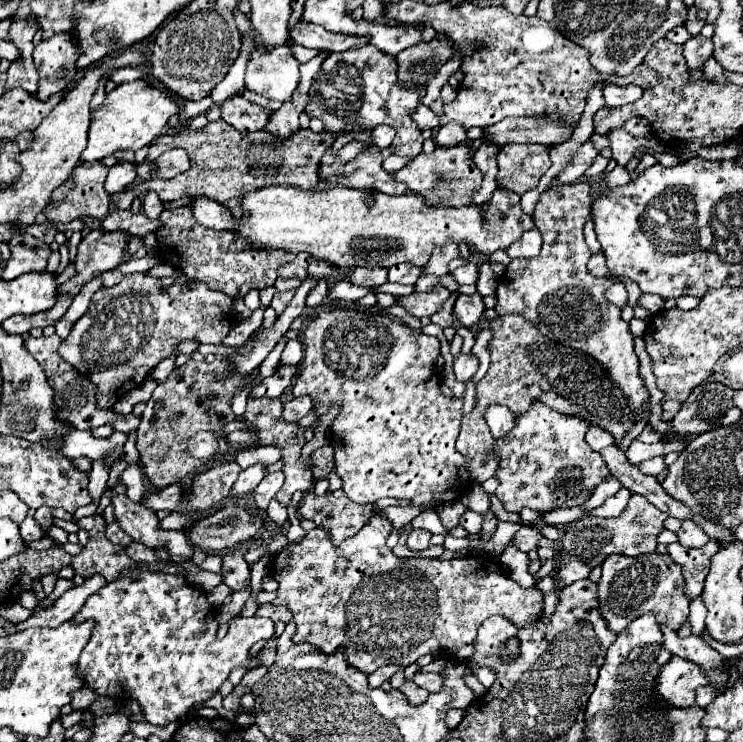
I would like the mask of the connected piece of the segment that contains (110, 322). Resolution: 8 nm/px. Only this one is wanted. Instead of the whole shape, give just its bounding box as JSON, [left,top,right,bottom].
[59,274,235,410]

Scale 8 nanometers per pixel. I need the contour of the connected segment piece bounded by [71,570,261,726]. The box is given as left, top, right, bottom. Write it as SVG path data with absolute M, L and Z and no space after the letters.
M129 570L123 578L109 582L91 598L87 598L87 602L71 622L79 624L85 620L95 622L91 640L77 662L77 670L83 674L87 686L99 696L109 696L119 702L137 700L145 722L155 726L177 722L193 706L197 706L199 702L207 702L219 692L221 684L229 678L229 672L233 668L243 666L251 670L261 666L255 660L247 664L217 664L215 608L207 602L205 592L189 586L183 576Z

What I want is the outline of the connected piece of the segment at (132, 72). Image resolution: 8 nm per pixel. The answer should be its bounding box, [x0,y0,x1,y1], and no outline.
[110,67,143,83]

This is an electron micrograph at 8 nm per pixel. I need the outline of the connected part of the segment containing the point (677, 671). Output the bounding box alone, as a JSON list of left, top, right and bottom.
[655,656,709,708]

